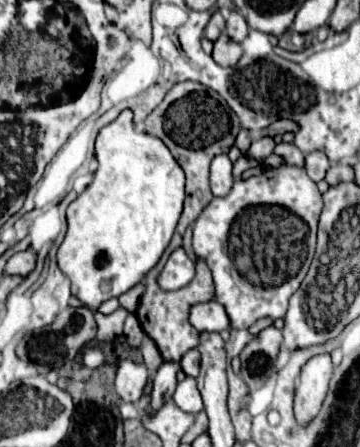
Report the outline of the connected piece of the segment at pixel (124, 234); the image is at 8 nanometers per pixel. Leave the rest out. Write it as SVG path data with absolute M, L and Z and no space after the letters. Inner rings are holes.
M123 110L113 122L109 122L107 126L101 128L99 136L97 136L97 142L95 142L95 158L99 162L99 168L95 170L93 174L93 182L69 204L67 208L67 222L69 222L69 230L67 230L67 236L63 240L63 244L59 246L59 252L57 252L57 264L61 268L61 272L67 274L67 278L71 280L71 292L73 296L85 304L87 308L91 308L93 312L99 308L101 302L109 300L109 298L115 298L123 292L127 292L129 288L133 288L161 258L161 254L165 252L173 232L175 232L175 226L177 226L177 220L181 216L181 210L183 210L183 200L185 200L185 174L181 170L181 166L177 164L177 160L173 158L173 154L169 152L169 148L157 138L157 136L151 136L151 134L145 134L145 132L137 132L135 126L133 126L133 112L131 110Z

